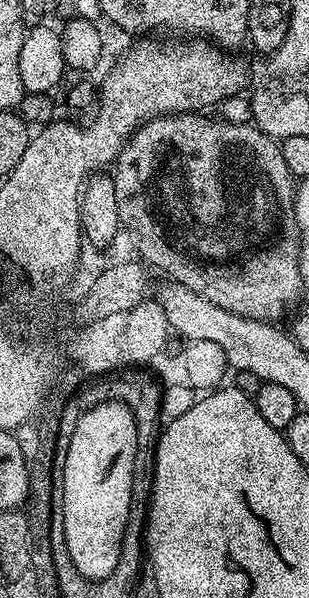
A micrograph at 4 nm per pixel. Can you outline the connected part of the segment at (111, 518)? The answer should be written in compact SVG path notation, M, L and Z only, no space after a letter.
M117 400L102 402L94 406L94 410L86 410L74 426L74 434L70 434L62 478L66 550L70 550L72 567L87 580L105 580L118 566L130 514L137 450L138 430L134 426L134 414Z

